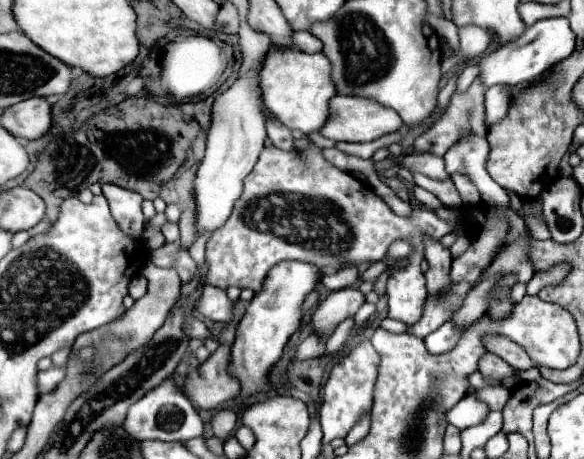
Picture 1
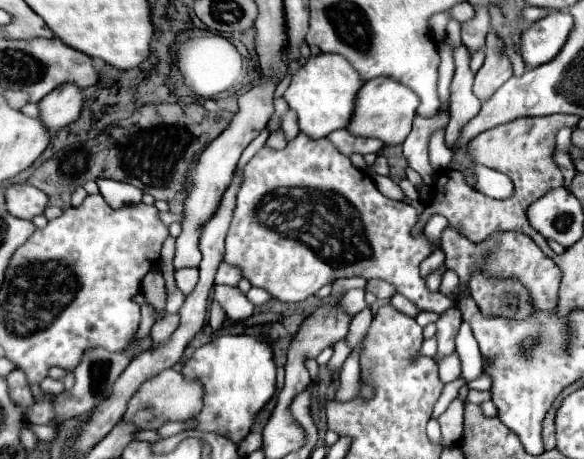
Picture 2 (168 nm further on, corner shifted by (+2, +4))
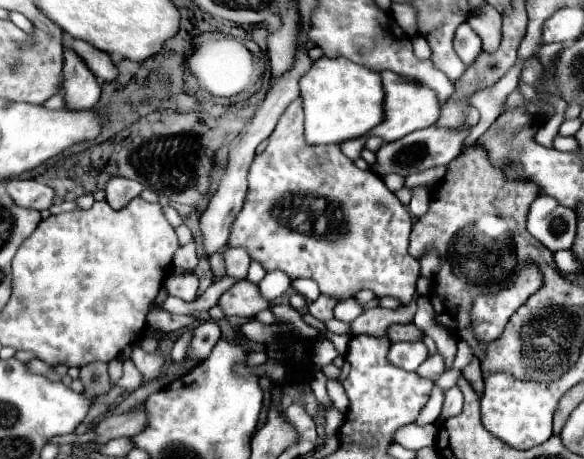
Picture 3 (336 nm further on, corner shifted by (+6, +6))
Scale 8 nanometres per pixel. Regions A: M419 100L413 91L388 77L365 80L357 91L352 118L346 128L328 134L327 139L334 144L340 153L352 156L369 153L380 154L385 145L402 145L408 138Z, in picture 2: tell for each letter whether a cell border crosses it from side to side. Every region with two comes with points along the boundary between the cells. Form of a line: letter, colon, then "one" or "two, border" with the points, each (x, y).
A: two, border (344, 128), (359, 136), (375, 137), (385, 144)

